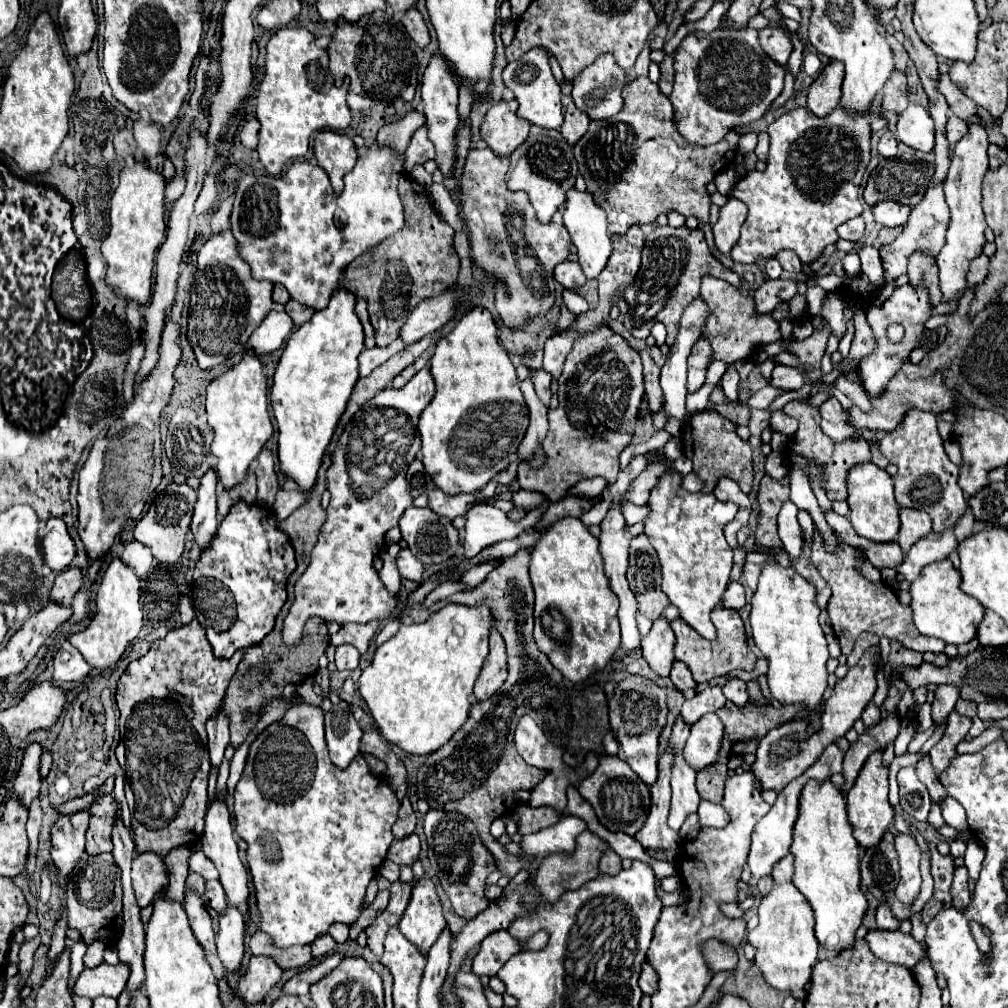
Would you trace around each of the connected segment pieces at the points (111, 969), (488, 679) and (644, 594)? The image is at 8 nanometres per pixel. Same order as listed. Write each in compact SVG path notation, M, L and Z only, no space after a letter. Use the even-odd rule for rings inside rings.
M101 962L97 968L85 968L75 984L75 992L79 996L97 998L97 996L111 996L119 998L123 992L127 978L129 978L127 964L119 962L117 966L111 966L107 962Z
M497 630L491 632L489 638L489 656L483 664L483 670L475 682L475 698L477 700L487 700L489 696L493 696L503 682L507 680L507 660L505 660L505 644L503 638L499 636Z
M645 534L631 540L627 580L635 598L639 600L639 612L649 620L657 620L669 606L669 600L661 592L661 566L657 552Z

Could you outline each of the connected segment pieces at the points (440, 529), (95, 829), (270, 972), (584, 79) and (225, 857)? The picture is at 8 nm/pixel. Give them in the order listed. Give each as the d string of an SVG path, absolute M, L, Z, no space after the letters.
M407 508L399 520L399 528L411 554L425 566L441 564L459 550L459 532L453 522L429 508Z
M101 794L99 798L93 800L89 806L89 828L87 828L87 844L85 852L89 856L101 854L101 852L111 852L113 842L111 842L111 830L113 822L117 820L117 802L113 794Z
M253 956L249 968L245 970L239 982L239 994L247 1004L261 1002L267 992L281 980L283 970L275 964L273 958L267 956Z
M611 54L599 56L573 80L573 102L591 120L607 120L623 108L621 90L627 84L623 68Z
M213 800L213 804L209 804L207 816L205 816L205 832L201 836L203 842L203 852L205 856L215 864L215 868L219 870L219 882L225 890L227 902L231 902L243 916L245 922L249 922L249 908L247 908L247 898L249 898L249 876L245 866L241 864L239 856L237 856L237 842L233 838L233 826L231 826L231 816L229 810L225 806L225 800Z

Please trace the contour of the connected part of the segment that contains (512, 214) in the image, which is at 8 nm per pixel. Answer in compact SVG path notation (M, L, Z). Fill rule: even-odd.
M491 148L483 150L471 150L465 158L463 174L461 174L461 210L463 218L467 222L467 228L471 230L471 254L479 268L483 268L489 276L497 278L495 286L495 308L501 316L501 320L507 326L523 324L527 318L535 314L545 314L551 310L555 302L555 280L553 280L553 268L555 264L563 262L569 256L569 232L561 224L541 224L535 218L535 210L529 202L529 196L525 192L511 192L505 184L505 172L509 168L509 158L495 156Z

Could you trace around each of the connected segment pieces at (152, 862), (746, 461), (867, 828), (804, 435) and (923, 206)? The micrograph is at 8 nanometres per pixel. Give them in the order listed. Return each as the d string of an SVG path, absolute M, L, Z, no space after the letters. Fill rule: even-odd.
M155 852L139 854L133 860L131 878L133 878L133 888L137 892L137 902L141 908L145 908L157 894L165 892L169 884L163 858L157 856Z
M703 410L697 414L687 416L685 424L683 424L683 448L685 454L691 458L693 462L693 472L703 480L705 488L703 492L709 494L713 492L713 488L717 486L719 478L731 478L739 484L739 488L749 494L751 492L751 484L753 484L753 466L751 466L751 446L749 442L743 442L737 432L735 432L735 424L731 420L727 420L721 414L715 414L711 410Z
M879 750L879 752L873 752L873 756L869 756L869 760L865 762L865 766L861 768L861 772L855 780L855 786L845 796L849 822L853 824L853 834L855 834L855 840L859 842L861 848L873 848L875 844L879 844L879 840L887 832L887 826L893 820L893 808L887 800L889 770L881 764L881 754L883 752Z
M791 400L789 404L785 404L783 412L799 422L799 430L791 442L791 454L789 454L791 466L801 466L807 470L809 476L817 476L823 482L829 500L847 500L847 472L851 470L851 466L871 460L869 444L865 442L865 438L859 436L843 444L831 442L831 438L825 436L823 430L819 428L819 408L811 406L805 400Z
M943 184L939 186L931 186L923 200L913 208L901 236L891 242L889 246L881 246L881 258L883 258L883 266L885 266L885 282L889 280L895 280L899 278L901 274L907 274L907 258L917 250L917 248L925 248L927 254L935 256L939 254L939 250L943 248L945 244L945 230L947 230L947 222L949 222L949 208L947 208L947 202L945 202L945 196L943 196Z

